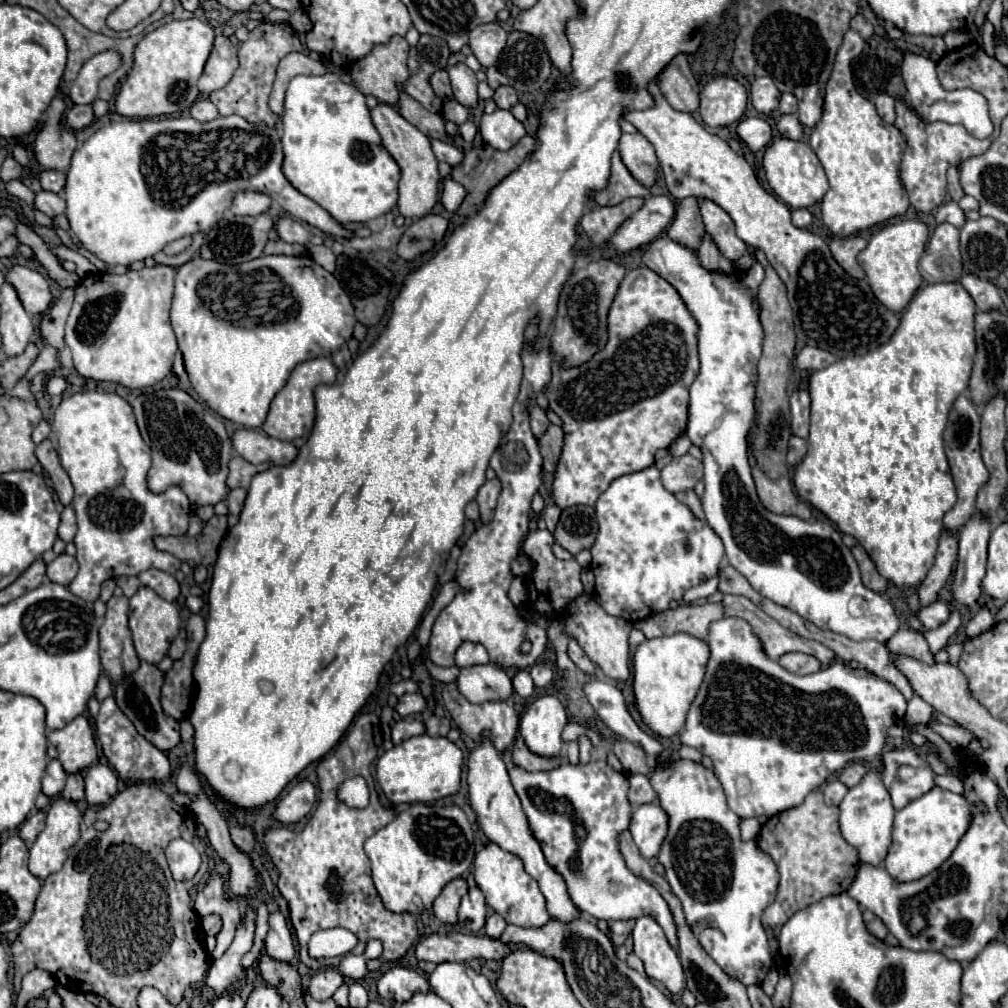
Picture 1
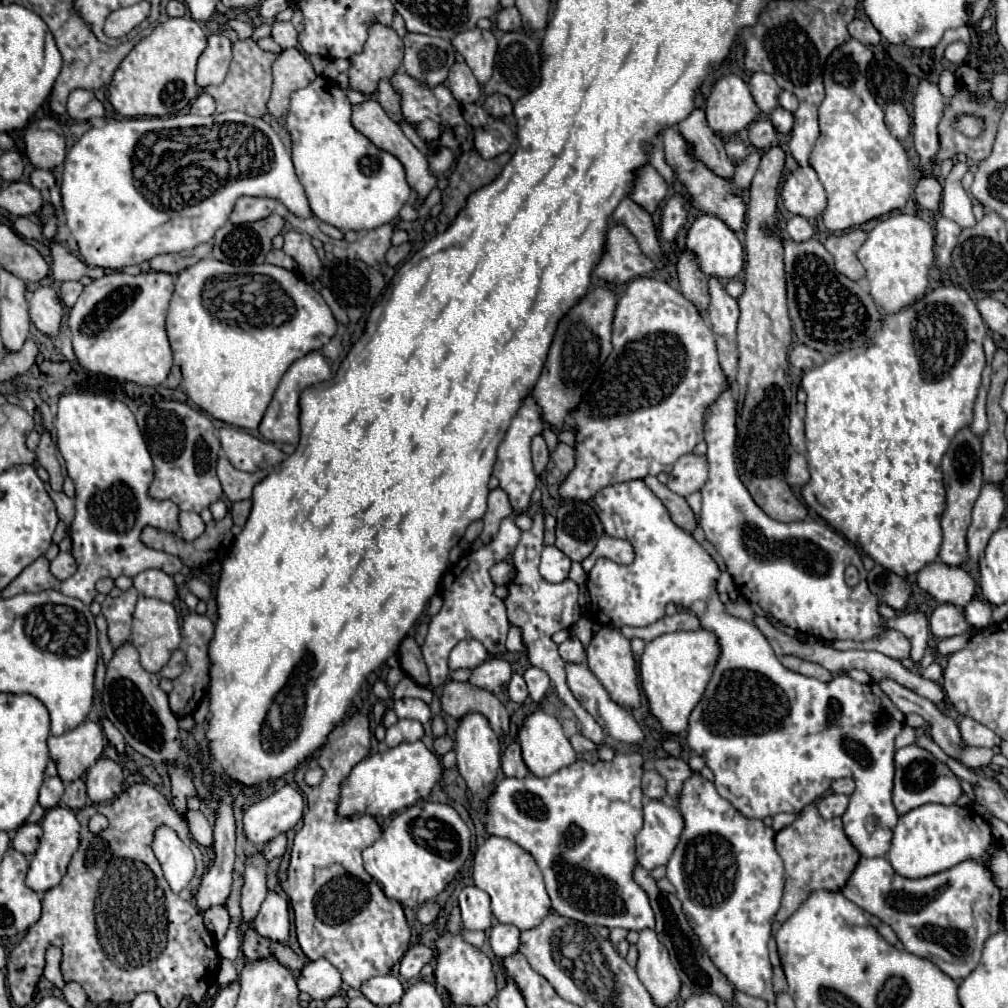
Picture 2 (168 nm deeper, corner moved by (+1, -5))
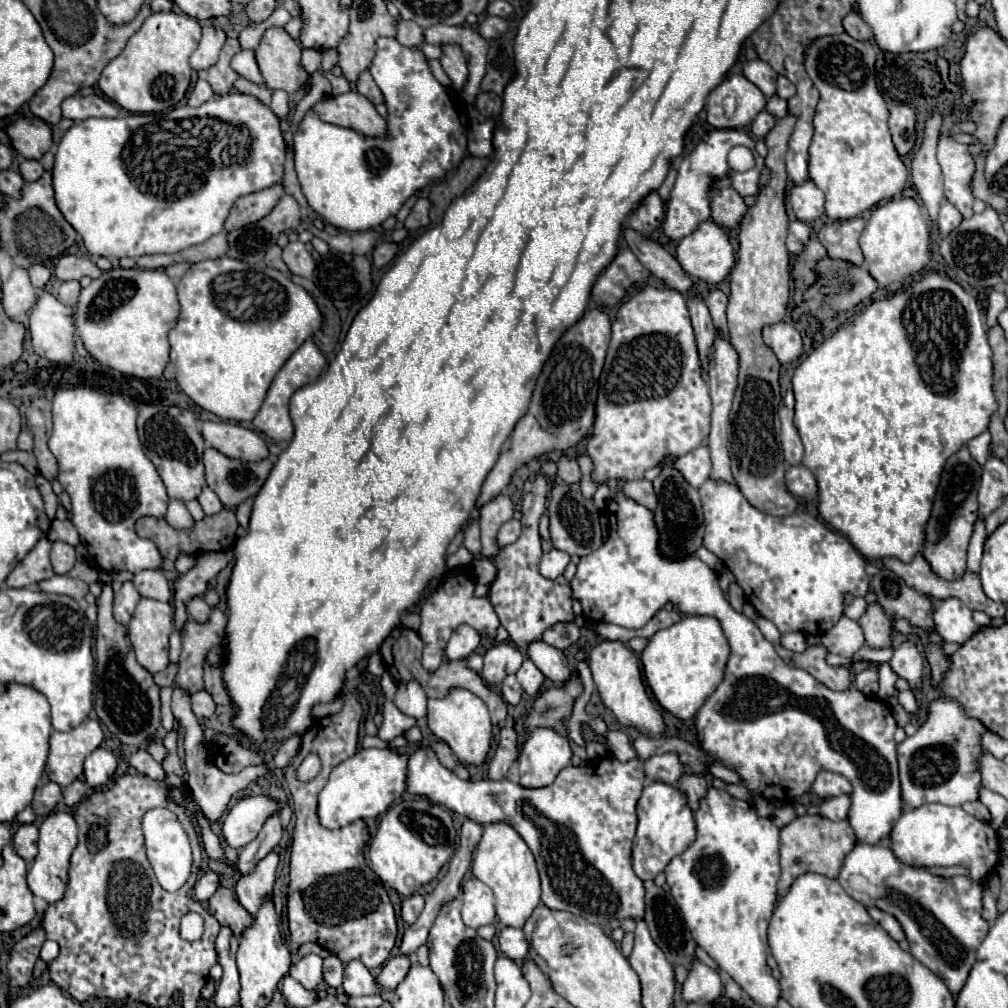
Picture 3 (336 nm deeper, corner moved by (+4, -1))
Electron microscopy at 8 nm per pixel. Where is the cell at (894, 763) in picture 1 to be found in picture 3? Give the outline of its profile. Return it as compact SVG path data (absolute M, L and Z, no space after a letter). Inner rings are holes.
M944 696L932 702L928 720L914 736L908 736L902 744L898 744L904 808L918 808L928 802L962 806L968 800L976 800L982 784L976 760L982 754L980 734L984 730L986 728L978 720L964 714L958 702L946 700Z

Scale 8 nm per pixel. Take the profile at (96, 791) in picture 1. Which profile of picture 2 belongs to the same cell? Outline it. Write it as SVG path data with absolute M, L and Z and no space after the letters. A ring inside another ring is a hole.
M99 758L85 776L87 796L91 802L109 802L123 792L123 770L109 758Z

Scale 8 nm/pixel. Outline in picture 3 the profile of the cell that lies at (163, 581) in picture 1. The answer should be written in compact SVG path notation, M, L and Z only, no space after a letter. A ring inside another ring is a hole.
M142 570L142 572L134 574L132 582L134 582L136 590L146 598L154 598L154 600L170 600L172 598L168 580L164 578L164 574L160 570Z

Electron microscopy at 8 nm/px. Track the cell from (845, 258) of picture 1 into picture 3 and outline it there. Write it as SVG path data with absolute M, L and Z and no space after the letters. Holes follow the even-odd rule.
M850 218L842 222L832 222L818 232L820 242L826 246L828 256L832 260L846 260L854 266L862 266L862 250L858 246L858 238L864 230L862 218Z

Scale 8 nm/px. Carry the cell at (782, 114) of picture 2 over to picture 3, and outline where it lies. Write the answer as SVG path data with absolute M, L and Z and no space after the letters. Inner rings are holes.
M772 96L770 100L768 100L768 104L766 104L766 110L774 116L774 118L784 118L786 114L788 114L788 104L786 104L786 100L782 100L782 98L778 98L778 96Z

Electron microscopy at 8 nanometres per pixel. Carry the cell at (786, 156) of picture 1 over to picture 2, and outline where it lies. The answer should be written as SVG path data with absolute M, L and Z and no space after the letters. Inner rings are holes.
M799 166L787 176L781 190L781 198L791 214L799 214L807 220L821 216L827 206L825 190L811 166Z

